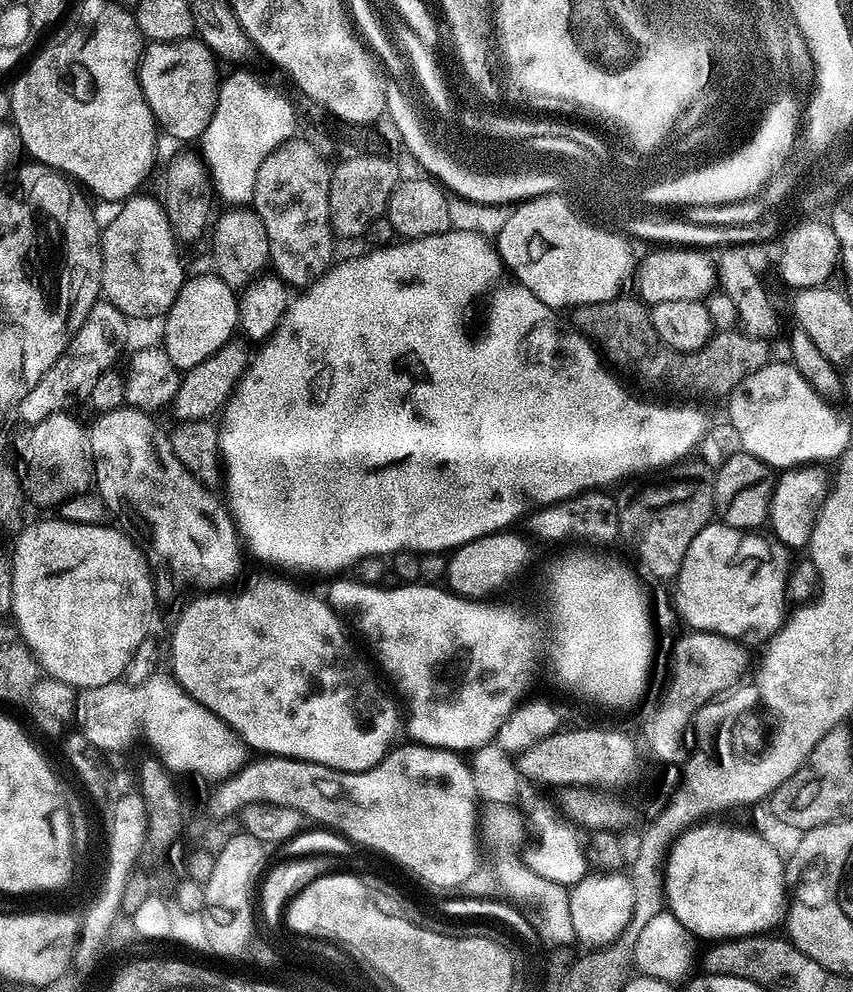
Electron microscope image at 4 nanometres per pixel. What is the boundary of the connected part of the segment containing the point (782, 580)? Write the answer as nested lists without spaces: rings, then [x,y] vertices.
[[[713,522],[694,537],[682,566],[674,577],[676,584],[676,606],[680,616],[689,625],[689,629],[698,632],[722,634],[731,640],[743,641],[744,636],[757,636],[760,642],[775,636],[786,619],[784,607],[789,607],[788,569],[790,567],[790,549],[771,534],[760,530],[735,528],[723,522]]]

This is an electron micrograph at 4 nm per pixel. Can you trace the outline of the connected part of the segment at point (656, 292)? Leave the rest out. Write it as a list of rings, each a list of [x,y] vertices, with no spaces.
[[[660,246],[644,261],[639,261],[634,272],[634,285],[639,299],[651,306],[658,302],[686,302],[687,300],[707,301],[718,288],[718,264],[707,256],[707,251],[696,246]]]

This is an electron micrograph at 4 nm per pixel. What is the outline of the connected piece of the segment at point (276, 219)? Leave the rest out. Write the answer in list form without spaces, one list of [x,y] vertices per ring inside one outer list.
[[[293,138],[280,144],[265,158],[262,166],[258,166],[250,204],[258,218],[262,218],[262,226],[266,226],[271,267],[275,275],[289,286],[311,284],[313,280],[320,279],[333,263],[331,181],[329,161],[303,138]]]

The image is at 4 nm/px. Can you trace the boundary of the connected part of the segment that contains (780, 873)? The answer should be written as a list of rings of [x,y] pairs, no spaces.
[[[704,824],[693,826],[687,832],[676,837],[668,854],[668,861],[664,864],[664,899],[667,911],[672,912],[678,922],[686,928],[693,937],[708,940],[707,942],[719,942],[722,940],[737,940],[739,936],[758,936],[771,933],[773,930],[785,923],[786,909],[790,903],[790,892],[786,887],[786,860],[780,852],[764,836],[756,832],[750,832],[746,828],[726,828],[720,824]]]

